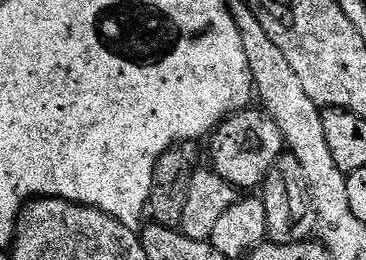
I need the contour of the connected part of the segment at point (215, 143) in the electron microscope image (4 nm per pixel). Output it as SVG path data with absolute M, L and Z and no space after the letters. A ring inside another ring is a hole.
M260 107L241 109L239 113L233 113L225 121L221 121L211 134L211 141L211 169L238 191L252 191L255 190L252 189L255 185L256 188L263 186L270 167L274 167L274 163L286 149L278 123L274 123L274 119L270 119L270 115Z

